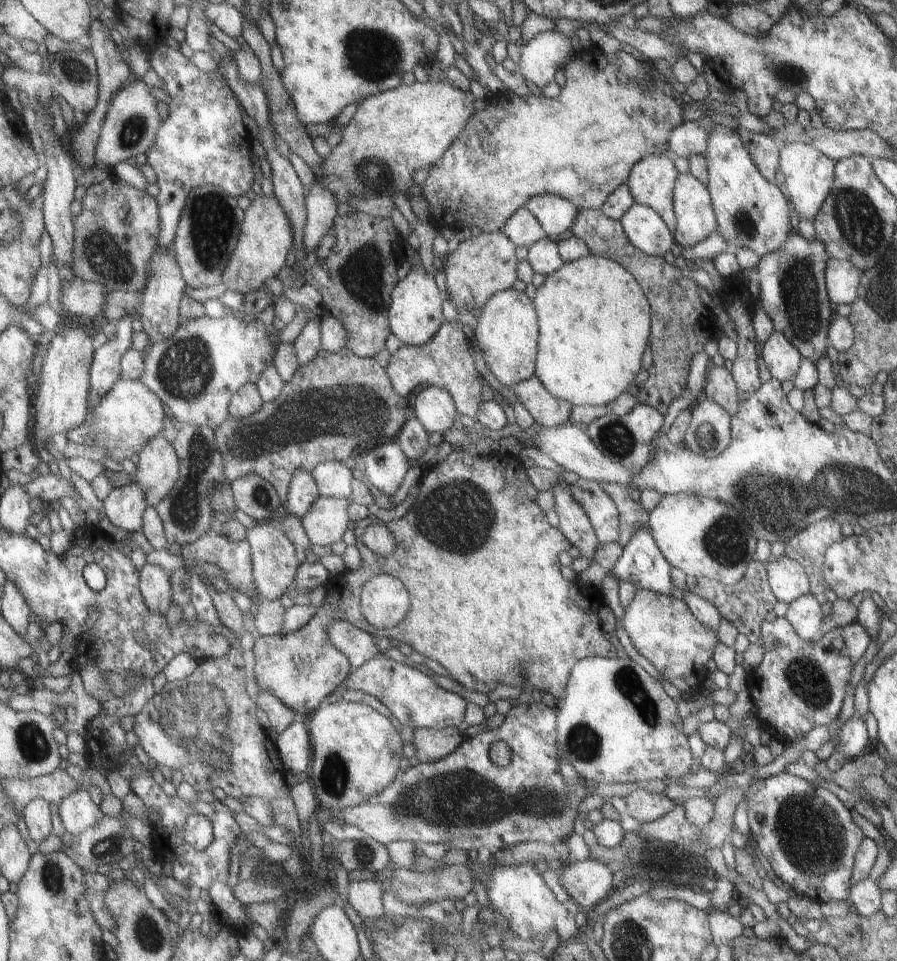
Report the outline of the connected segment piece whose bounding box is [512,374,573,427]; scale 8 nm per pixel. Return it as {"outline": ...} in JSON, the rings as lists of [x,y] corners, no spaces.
{"outline":[[[536,374],[512,388],[534,421],[542,427],[560,427],[569,422],[573,406],[564,400],[554,399]]]}

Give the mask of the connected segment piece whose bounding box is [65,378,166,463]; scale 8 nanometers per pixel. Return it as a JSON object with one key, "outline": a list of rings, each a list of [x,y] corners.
{"outline":[[[121,379],[100,402],[92,405],[85,424],[65,434],[70,441],[78,445],[99,447],[105,458],[119,463],[140,454],[151,439],[157,438],[164,430],[166,404],[156,392],[145,386],[140,380]]]}

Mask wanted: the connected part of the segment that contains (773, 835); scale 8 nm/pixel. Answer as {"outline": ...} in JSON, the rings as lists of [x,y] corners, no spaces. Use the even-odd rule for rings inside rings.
{"outline":[[[786,772],[770,776],[765,780],[755,780],[745,790],[748,799],[748,821],[754,840],[770,861],[774,875],[800,897],[826,903],[828,901],[846,901],[851,886],[853,861],[866,837],[856,826],[850,811],[829,790],[815,788],[808,780],[792,776]]]}

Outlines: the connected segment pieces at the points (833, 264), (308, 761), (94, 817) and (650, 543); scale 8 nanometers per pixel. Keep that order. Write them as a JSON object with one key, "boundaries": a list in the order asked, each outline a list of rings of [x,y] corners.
{"boundaries":[[[[829,260],[825,269],[825,290],[832,306],[854,303],[863,272],[848,260]]],[[[301,719],[280,734],[276,742],[286,770],[295,774],[311,772],[314,755],[313,739],[310,728]]],[[[86,787],[66,796],[59,806],[59,814],[69,835],[82,833],[107,818],[101,806],[92,800]]],[[[642,525],[632,534],[610,572],[616,579],[634,584],[638,589],[649,589],[673,595],[669,563],[655,546],[650,530]]]]}

